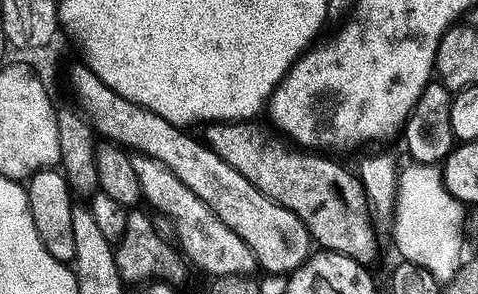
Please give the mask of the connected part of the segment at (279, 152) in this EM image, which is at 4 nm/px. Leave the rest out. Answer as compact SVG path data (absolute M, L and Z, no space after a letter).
M212 123L206 127L206 145L235 171L241 172L263 195L302 220L312 241L322 251L349 256L365 267L373 265L377 258L377 238L369 224L367 194L358 177L327 159L330 157L293 150L288 141L277 136L273 138L255 125L259 124Z

